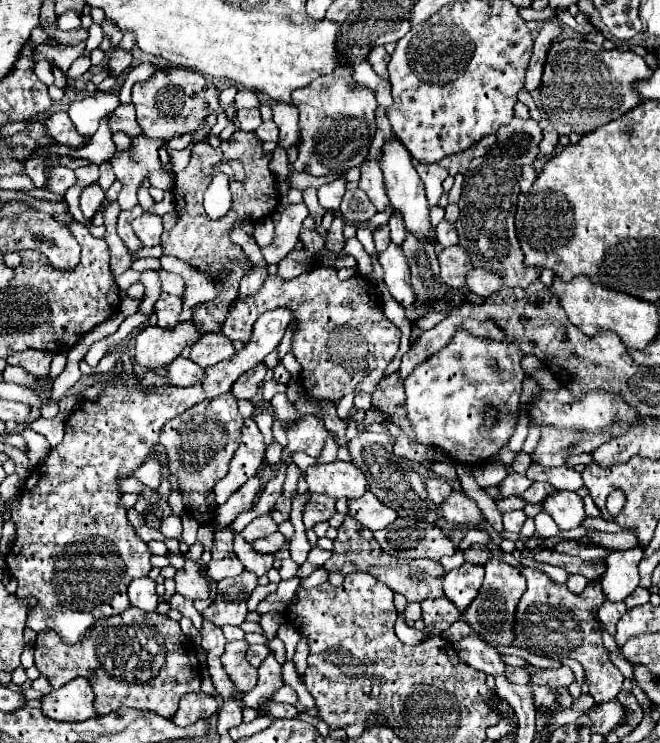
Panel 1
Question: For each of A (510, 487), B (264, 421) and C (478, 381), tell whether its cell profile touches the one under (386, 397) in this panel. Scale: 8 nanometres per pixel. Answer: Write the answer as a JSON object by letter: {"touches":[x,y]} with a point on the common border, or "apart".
{"A":"apart","B":"apart","C":{"touches":[405,409]}}

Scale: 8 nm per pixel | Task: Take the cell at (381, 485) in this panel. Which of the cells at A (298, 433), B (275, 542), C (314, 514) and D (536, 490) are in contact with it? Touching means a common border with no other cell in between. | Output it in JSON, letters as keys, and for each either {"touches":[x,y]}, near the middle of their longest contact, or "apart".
{"A":"apart","B":"apart","C":"apart","D":"apart"}

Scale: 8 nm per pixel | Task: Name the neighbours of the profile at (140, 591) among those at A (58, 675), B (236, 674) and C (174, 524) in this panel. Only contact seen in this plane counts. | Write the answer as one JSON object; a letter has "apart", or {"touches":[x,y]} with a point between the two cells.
{"A":{"touches":[142,609]},"B":"apart","C":"apart"}

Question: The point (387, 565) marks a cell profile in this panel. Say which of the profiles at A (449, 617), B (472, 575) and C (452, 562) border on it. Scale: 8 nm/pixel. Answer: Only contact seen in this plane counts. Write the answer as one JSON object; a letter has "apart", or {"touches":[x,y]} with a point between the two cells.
{"A":{"touches":[431,598]},"B":{"touches":[441,584]},"C":{"touches":[442,567]}}

